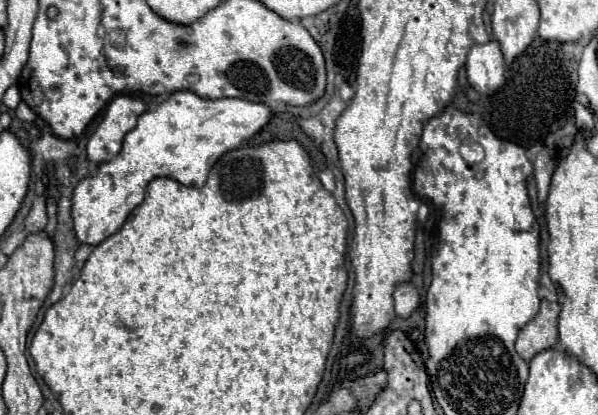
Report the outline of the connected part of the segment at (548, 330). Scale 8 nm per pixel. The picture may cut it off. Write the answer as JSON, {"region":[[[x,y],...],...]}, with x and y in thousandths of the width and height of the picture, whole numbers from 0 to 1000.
{"region":[[[905,723],[901,757],[868,800],[865,814],[865,853],[885,872],[895,853],[918,843],[931,829],[935,800],[931,800],[931,771],[935,771],[938,737],[928,728]]]}

